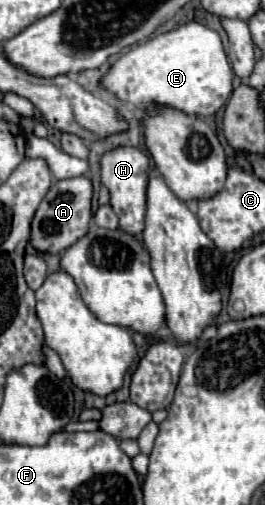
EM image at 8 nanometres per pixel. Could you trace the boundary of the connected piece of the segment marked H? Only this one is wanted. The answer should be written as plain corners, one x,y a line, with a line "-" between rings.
119,147
103,155
101,159
101,183
111,193
111,207
119,217
119,227
129,235
141,237
145,227
147,209
147,181
149,181
149,157
135,147

